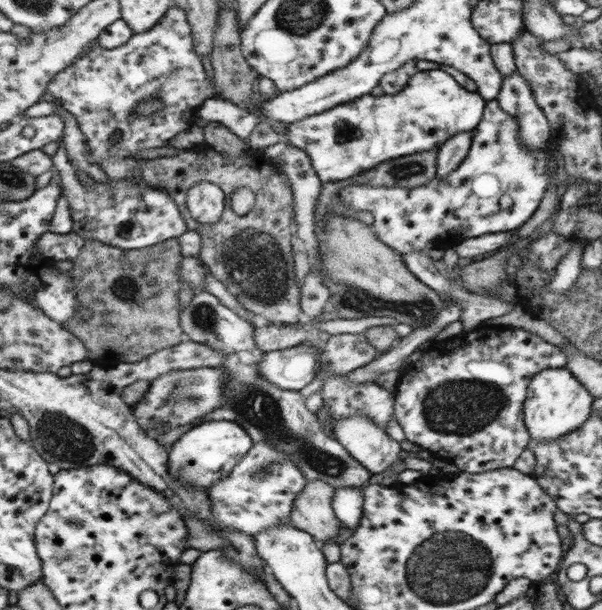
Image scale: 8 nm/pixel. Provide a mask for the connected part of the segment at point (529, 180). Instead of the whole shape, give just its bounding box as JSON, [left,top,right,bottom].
[340,101,551,254]

